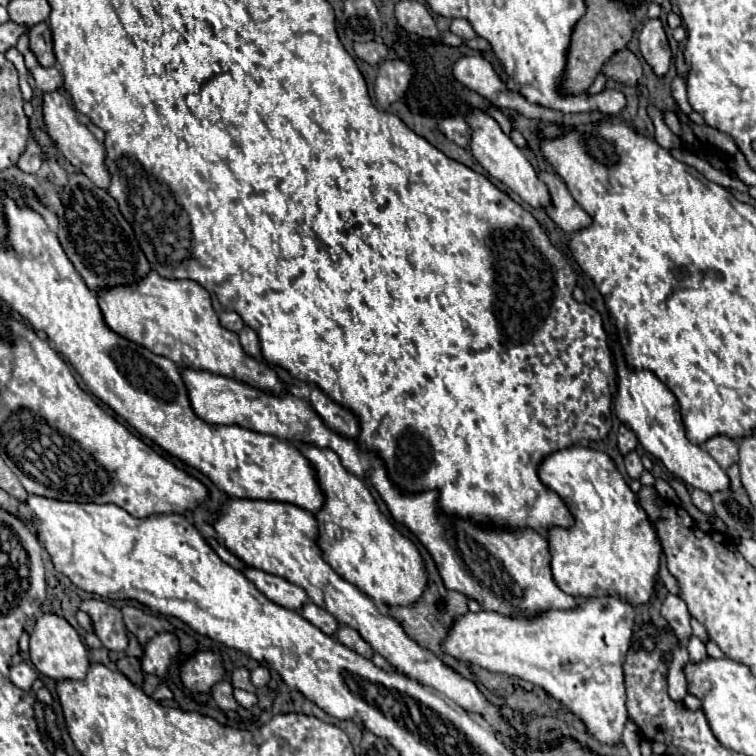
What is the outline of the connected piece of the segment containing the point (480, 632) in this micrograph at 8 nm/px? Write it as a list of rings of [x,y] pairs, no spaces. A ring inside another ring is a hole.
[[[582,596],[570,610],[544,610],[530,618],[512,618],[498,612],[468,612],[450,630],[444,650],[464,662],[476,664],[490,672],[502,672],[508,676],[522,678],[544,688],[550,696],[560,700],[574,712],[600,742],[616,744],[620,742],[624,724],[628,720],[626,712],[626,692],[624,692],[624,658],[630,648],[632,630],[636,626],[634,606],[616,596]]]

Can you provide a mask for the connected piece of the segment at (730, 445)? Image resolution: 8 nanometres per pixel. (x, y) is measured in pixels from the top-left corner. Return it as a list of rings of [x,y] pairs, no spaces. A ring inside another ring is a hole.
[[[718,434],[714,438],[710,438],[708,442],[704,442],[708,454],[722,466],[728,468],[730,464],[734,464],[734,456],[738,454],[738,442],[734,442],[730,436]]]

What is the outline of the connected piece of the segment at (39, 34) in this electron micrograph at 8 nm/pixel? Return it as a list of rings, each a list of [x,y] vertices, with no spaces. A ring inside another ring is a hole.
[[[40,22],[30,30],[30,50],[36,54],[36,58],[42,66],[56,64],[56,58],[52,52],[52,34],[50,34],[50,28],[46,22]]]

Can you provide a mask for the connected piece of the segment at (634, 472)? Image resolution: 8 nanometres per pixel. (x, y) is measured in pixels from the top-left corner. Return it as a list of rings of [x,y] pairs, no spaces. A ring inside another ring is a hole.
[[[630,452],[628,456],[624,456],[624,464],[626,464],[626,472],[632,480],[640,480],[640,476],[644,474],[644,466],[640,462],[640,456],[636,452]]]

